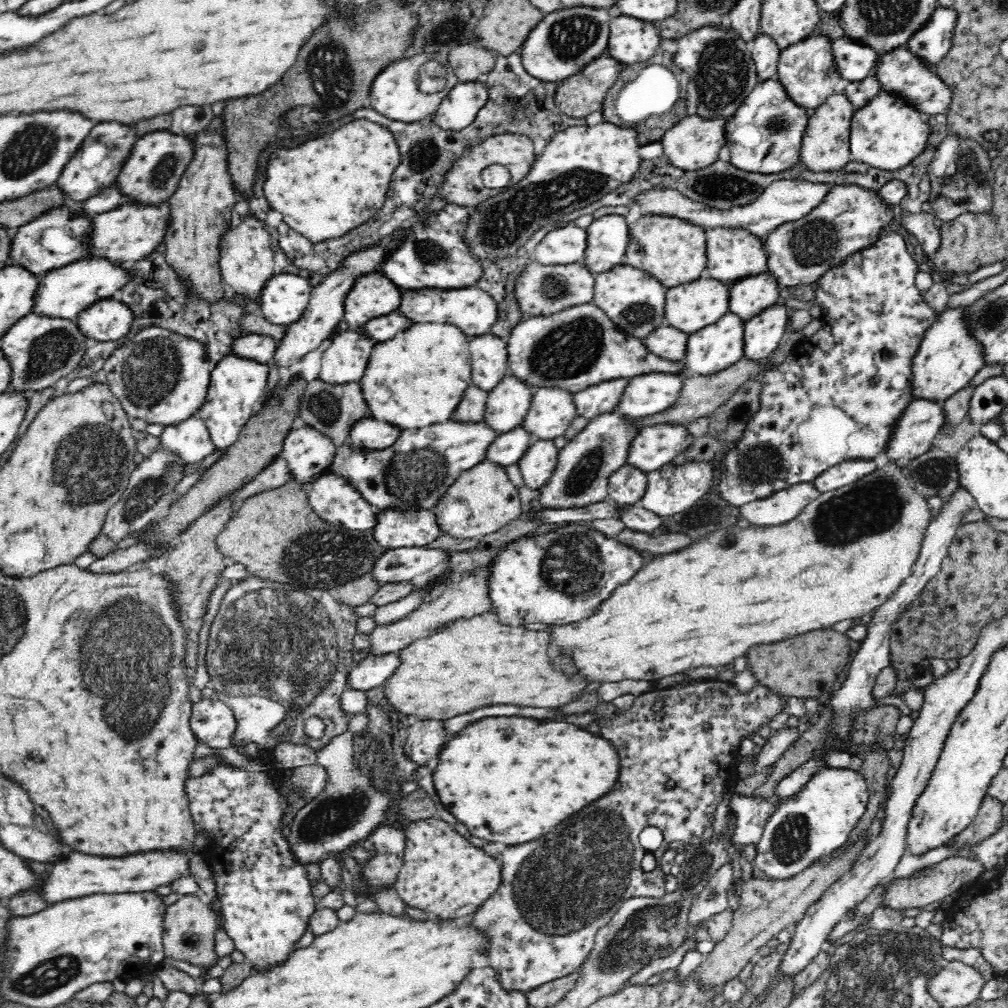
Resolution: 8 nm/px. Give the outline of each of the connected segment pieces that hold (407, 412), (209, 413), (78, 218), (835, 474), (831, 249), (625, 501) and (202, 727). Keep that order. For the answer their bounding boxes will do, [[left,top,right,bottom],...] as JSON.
[[362,322,472,430],[194,352,269,450],[10,205,94,276],[814,460,879,493],[764,184,896,287],[608,463,648,505],[189,698,236,748]]

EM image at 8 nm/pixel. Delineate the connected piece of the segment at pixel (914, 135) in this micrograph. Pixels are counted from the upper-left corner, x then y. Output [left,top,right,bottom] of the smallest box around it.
[850,89,932,172]

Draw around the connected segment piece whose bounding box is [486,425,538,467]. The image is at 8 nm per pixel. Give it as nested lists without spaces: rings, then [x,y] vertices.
[[[524,425],[512,427],[512,430],[503,432],[496,438],[496,442],[488,450],[486,459],[502,463],[505,467],[518,465],[537,439]]]

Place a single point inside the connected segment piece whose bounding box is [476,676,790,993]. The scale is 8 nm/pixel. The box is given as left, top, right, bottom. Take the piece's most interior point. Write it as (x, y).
(557, 893)

